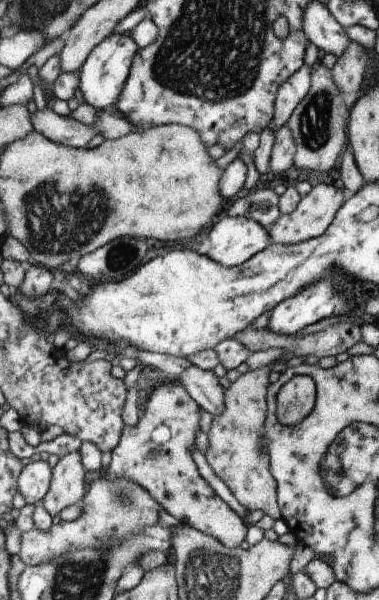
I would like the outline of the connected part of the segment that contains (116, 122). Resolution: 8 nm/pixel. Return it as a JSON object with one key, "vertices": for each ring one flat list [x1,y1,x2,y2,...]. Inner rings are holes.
{"vertices":[[46,106,42,112,36,110,34,128,36,128,36,132,44,134,46,138,60,142,60,144,66,144,70,148,78,148,78,150,88,146,90,140,98,134,102,134,104,142,106,142,106,140,118,140,126,134,136,132,134,124,114,108,100,110,98,122,88,126,88,124,80,124,68,116,66,118,58,116,54,110,50,110]]}

